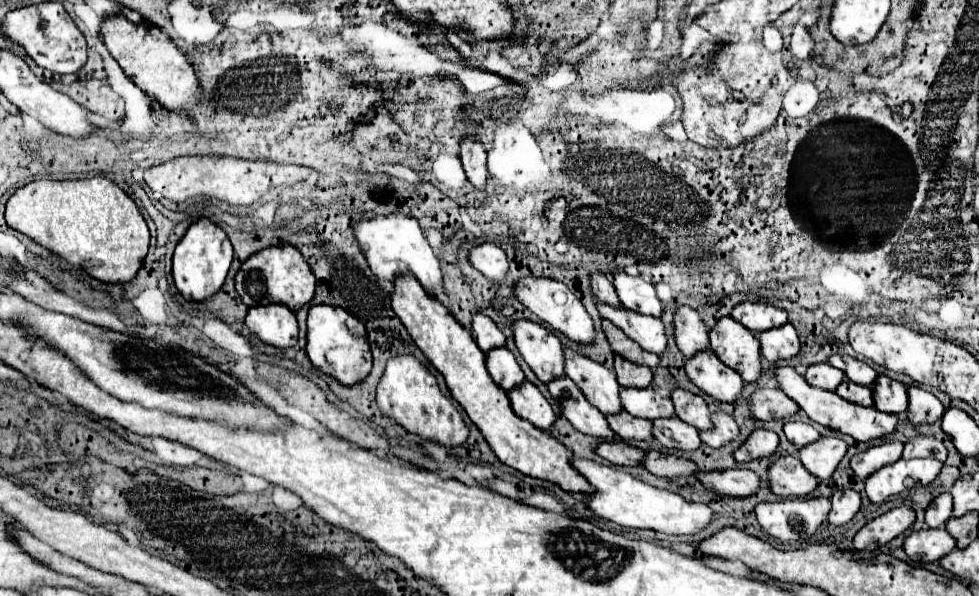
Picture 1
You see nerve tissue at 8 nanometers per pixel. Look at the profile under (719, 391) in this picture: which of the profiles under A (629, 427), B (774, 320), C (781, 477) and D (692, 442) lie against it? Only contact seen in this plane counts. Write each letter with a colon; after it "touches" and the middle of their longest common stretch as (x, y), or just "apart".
A: apart
B: apart
C: apart
D: apart

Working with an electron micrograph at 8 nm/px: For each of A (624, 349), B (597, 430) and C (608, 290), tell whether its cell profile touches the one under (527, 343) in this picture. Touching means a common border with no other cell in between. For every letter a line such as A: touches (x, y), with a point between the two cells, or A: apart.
A: apart
B: touches (555, 378)
C: apart

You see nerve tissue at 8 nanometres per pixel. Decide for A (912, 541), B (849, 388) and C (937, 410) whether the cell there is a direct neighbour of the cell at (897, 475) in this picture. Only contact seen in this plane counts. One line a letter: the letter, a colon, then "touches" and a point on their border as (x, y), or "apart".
A: apart
B: apart
C: apart

